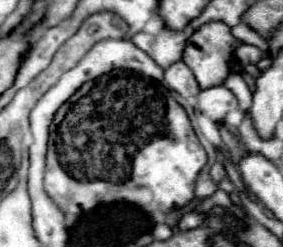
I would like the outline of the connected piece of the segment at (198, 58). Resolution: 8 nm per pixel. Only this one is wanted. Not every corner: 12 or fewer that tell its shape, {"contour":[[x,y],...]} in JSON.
{"contour":[[223,21],[187,39],[201,91],[225,83],[237,45]]}

